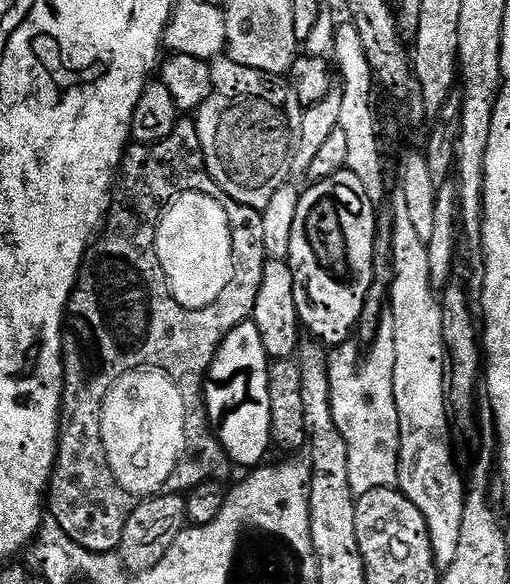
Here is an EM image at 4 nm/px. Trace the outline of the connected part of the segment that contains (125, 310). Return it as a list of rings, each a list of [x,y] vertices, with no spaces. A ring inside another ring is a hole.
[[[183,118],[180,119],[179,125],[175,127],[173,130],[173,134],[169,134],[169,138],[165,138],[161,142],[157,142],[156,144],[136,144],[132,143],[130,147],[128,147],[127,151],[123,154],[123,163],[119,165],[119,175],[117,177],[117,183],[113,189],[113,195],[111,198],[111,206],[107,209],[107,219],[105,221],[105,227],[102,229],[101,235],[92,243],[91,247],[87,250],[87,255],[83,257],[83,265],[81,266],[81,270],[79,271],[79,277],[77,278],[77,282],[75,283],[75,289],[71,292],[71,301],[67,303],[67,319],[65,321],[65,327],[63,329],[63,410],[59,414],[59,449],[57,450],[57,454],[55,455],[55,469],[53,470],[53,474],[51,475],[51,483],[49,485],[49,515],[53,518],[57,518],[57,522],[61,526],[61,530],[65,530],[65,534],[69,534],[69,538],[73,538],[73,542],[77,542],[81,546],[85,546],[85,550],[89,550],[90,552],[114,552],[118,549],[119,543],[121,542],[121,538],[123,537],[123,531],[125,530],[125,522],[129,522],[129,514],[133,514],[133,510],[137,510],[137,506],[139,505],[135,502],[135,492],[131,490],[129,492],[129,488],[121,482],[121,480],[113,480],[111,478],[111,454],[109,454],[109,448],[107,448],[107,442],[105,442],[105,430],[103,430],[103,416],[105,416],[105,404],[107,404],[107,400],[109,400],[109,396],[113,394],[113,390],[121,384],[121,380],[125,380],[127,378],[127,372],[129,372],[129,366],[133,364],[133,368],[135,366],[143,366],[143,364],[159,364],[157,366],[157,370],[171,370],[171,374],[177,378],[177,382],[181,382],[183,384],[183,392],[177,392],[177,394],[183,394],[183,404],[181,406],[185,406],[185,420],[187,420],[187,430],[185,430],[185,436],[187,436],[187,444],[189,444],[189,448],[191,448],[191,458],[189,458],[189,462],[185,462],[177,472],[175,472],[174,478],[169,478],[169,486],[166,488],[161,482],[161,491],[171,494],[186,494],[191,491],[191,489],[196,488],[198,484],[201,482],[205,482],[206,480],[217,480],[220,482],[226,481],[226,476],[230,474],[231,468],[233,469],[233,461],[230,456],[228,456],[227,452],[220,446],[219,437],[216,436],[214,428],[211,426],[211,421],[207,419],[207,402],[205,399],[205,379],[207,377],[207,372],[211,369],[211,363],[213,362],[213,358],[217,354],[217,350],[221,346],[221,342],[225,342],[225,338],[229,335],[238,324],[246,324],[248,321],[252,319],[252,316],[255,313],[255,307],[257,306],[257,294],[261,291],[261,278],[265,275],[265,262],[268,259],[267,251],[265,250],[265,222],[263,221],[263,214],[260,209],[250,208],[249,206],[245,206],[241,202],[237,202],[233,198],[229,198],[229,194],[225,194],[224,192],[219,191],[219,187],[217,186],[217,182],[213,182],[213,178],[209,173],[207,173],[207,167],[205,166],[205,162],[203,161],[203,151],[201,150],[201,138],[197,134],[197,130],[195,129],[194,119],[191,118]],[[187,191],[197,191],[204,192],[207,195],[211,195],[213,197],[218,197],[218,200],[221,206],[224,207],[225,214],[228,215],[228,230],[231,232],[231,248],[233,250],[233,266],[235,269],[233,270],[233,278],[232,282],[229,286],[226,286],[225,290],[221,291],[221,294],[218,295],[217,300],[213,301],[211,305],[206,305],[204,309],[193,309],[189,310],[187,308],[181,307],[178,304],[177,298],[174,294],[171,293],[170,284],[167,281],[166,274],[162,272],[161,262],[158,261],[157,250],[155,249],[155,232],[158,230],[159,219],[161,215],[164,213],[163,205],[163,196],[171,196],[174,197],[178,195],[179,192],[187,192]]]

